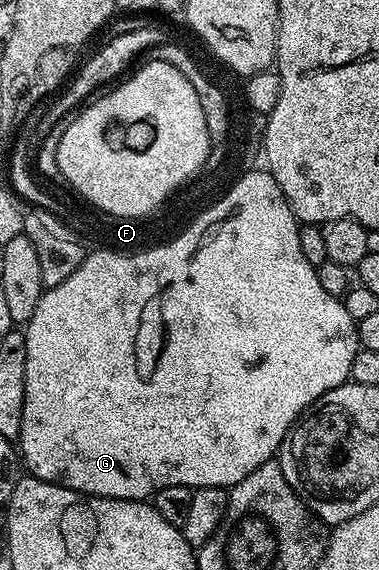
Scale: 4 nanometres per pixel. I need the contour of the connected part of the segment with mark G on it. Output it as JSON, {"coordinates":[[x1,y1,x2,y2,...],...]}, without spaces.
{"coordinates":[[269,171,248,174,245,172,239,183,239,190,233,192,232,197,223,206,214,208,207,216,202,217,202,221,198,220,198,225,194,225,194,229,190,229,190,233,186,233,186,237,182,237,174,247,158,249,155,253,146,253,146,257,114,257,114,253,98,253,98,257,90,257,90,261,86,261,86,265,76,267,76,271,72,271,72,275,68,275,68,279,64,279,64,283,46,289,39,302,36,303,36,311,33,312,30,321,24,325,27,341,27,382,24,386,23,422,20,425,16,444,20,450,22,464,28,470,29,476,38,477,41,481,51,481,54,485,62,485,77,493,89,493,91,497,146,501,153,498,158,490,173,485,186,485,192,490,207,489,208,487,226,489,240,483,240,479,252,475,252,471,256,471,256,467,260,467,260,463,271,460,277,454,278,448,282,446,284,435,291,429,295,421,328,391,350,381,352,359,356,359,360,348,358,326,348,315,345,304,339,298,328,295,328,291,324,291,324,286,318,278,317,268,304,259,304,251,300,248,299,228,300,222,294,216,294,212,290,210,286,196,280,191,274,176]]}

